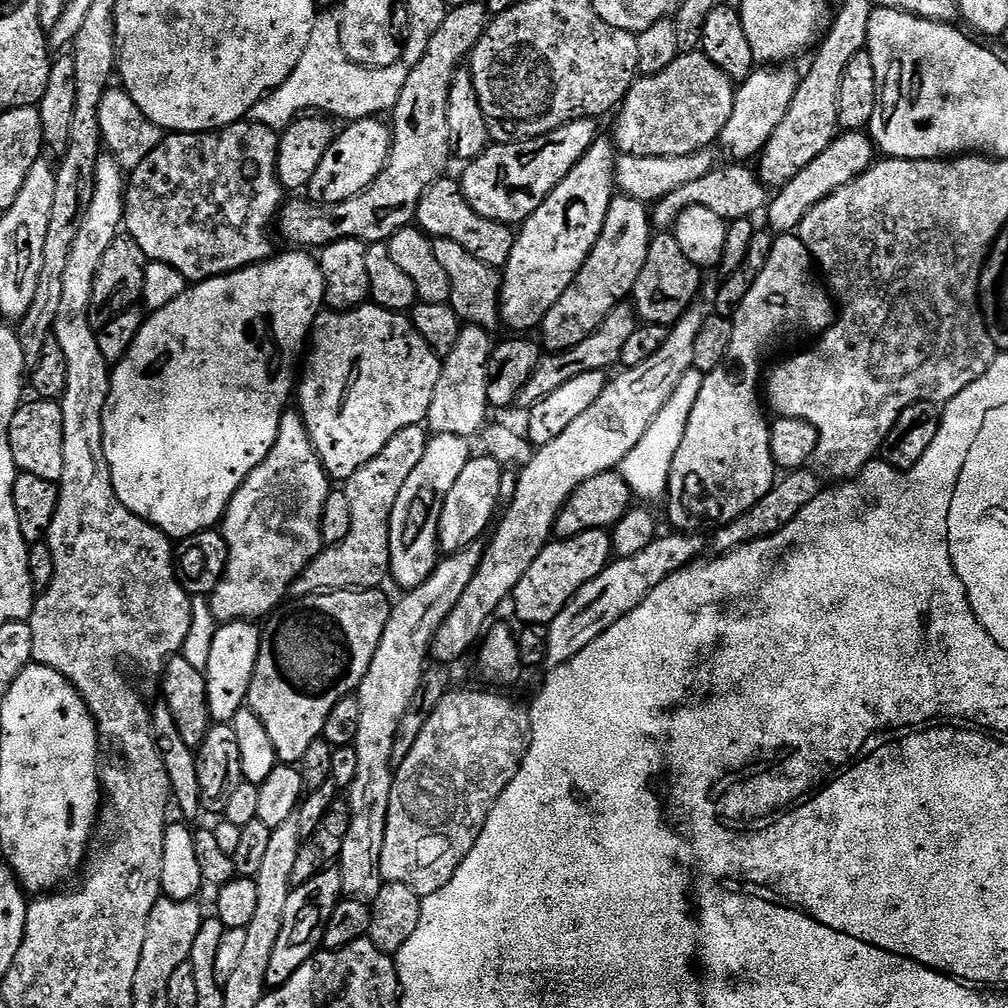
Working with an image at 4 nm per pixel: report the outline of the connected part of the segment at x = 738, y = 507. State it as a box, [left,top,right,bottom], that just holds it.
[666,234,838,534]

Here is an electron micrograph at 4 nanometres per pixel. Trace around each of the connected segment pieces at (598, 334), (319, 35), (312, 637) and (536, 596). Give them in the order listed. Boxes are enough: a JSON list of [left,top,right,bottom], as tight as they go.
[[515,302,638,410],[250,11,408,130],[246,588,393,766],[510,528,613,625]]

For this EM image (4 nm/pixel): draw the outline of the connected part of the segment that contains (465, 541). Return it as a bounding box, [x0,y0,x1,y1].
[439,454,505,554]

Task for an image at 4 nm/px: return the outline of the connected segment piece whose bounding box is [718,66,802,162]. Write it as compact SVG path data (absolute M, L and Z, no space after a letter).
M768 66L755 69L736 88L734 110L730 110L730 118L726 126L722 126L719 147L724 147L732 155L733 161L746 162L748 158L755 159L789 112L801 79L801 73L798 74L792 66Z

